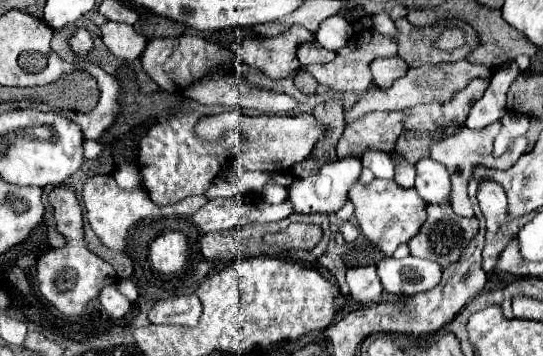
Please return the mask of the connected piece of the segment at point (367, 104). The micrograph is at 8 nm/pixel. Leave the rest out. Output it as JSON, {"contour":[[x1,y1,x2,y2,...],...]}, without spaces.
{"contour":[[455,61,455,63,439,63,439,65,423,65,409,69,407,75,397,79,391,89,371,89,361,95,359,103,345,113,345,121,355,121,369,111,399,111,405,107,415,107,421,103,447,103,455,93,465,89,473,79,491,79,491,69,485,65,475,65,471,61]]}

